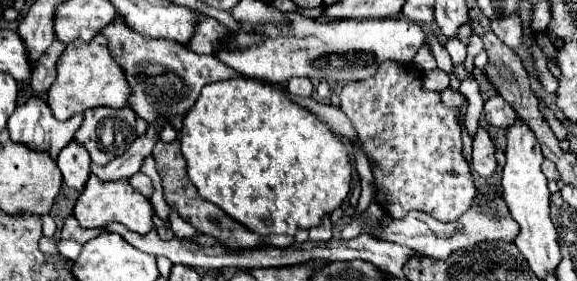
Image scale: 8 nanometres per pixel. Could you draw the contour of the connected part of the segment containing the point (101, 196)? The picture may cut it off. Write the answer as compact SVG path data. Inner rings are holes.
M91 174L91 178L85 184L85 190L79 194L79 198L75 202L73 214L83 228L97 228L107 222L121 222L121 224L129 226L129 230L135 230L139 234L147 234L149 230L155 228L153 226L155 208L153 208L151 200L147 196L143 196L141 192L137 192L129 184L127 178L121 178L115 182L103 182L95 174Z

